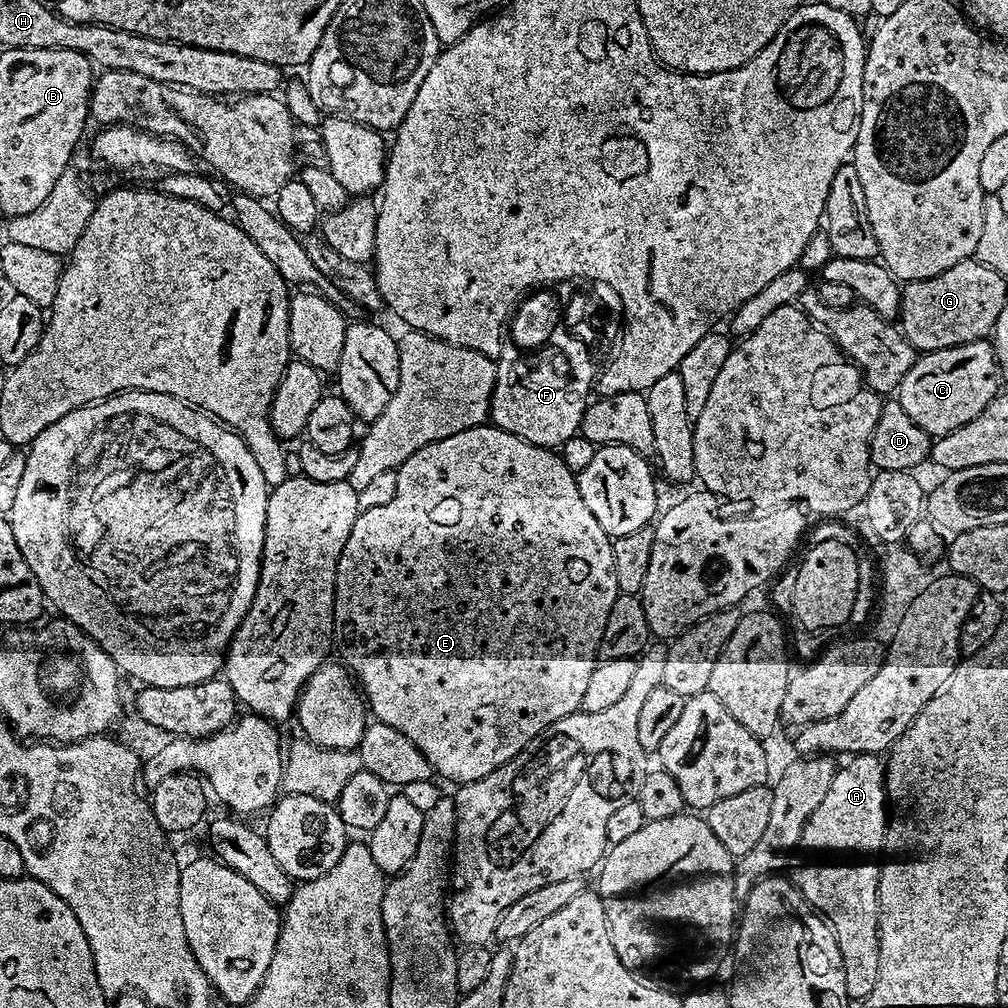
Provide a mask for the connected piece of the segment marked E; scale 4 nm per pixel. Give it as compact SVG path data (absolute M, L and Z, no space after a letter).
M488 422L478 425L476 428L462 430L458 434L451 434L440 441L430 442L429 445L422 447L416 453L410 454L410 458L406 458L404 464L395 470L394 477L396 477L396 485L392 488L392 497L385 504L376 504L373 508L365 507L357 515L354 526L350 530L350 538L346 538L346 546L338 558L336 593L332 599L334 648L335 651L340 651L341 657L339 656L339 659L354 677L355 683L362 689L362 695L371 715L373 712L376 715L373 717L379 723L394 726L394 730L406 734L406 738L410 738L410 742L414 742L414 746L418 746L418 750L428 759L433 773L437 777L445 776L446 779L453 780L453 785L456 786L469 784L494 770L498 770L498 766L510 762L510 758L517 756L535 736L542 734L542 730L546 730L554 722L566 718L572 712L580 711L582 694L586 691L586 682L590 679L594 666L598 663L598 649L602 638L602 630L606 626L610 606L614 606L618 595L616 579L612 573L612 540L602 530L602 526L598 526L598 522L594 522L594 514L590 514L590 510L586 510L576 485L576 476L567 469L561 457L553 449L534 446L530 442L512 436L506 430L495 427Z

